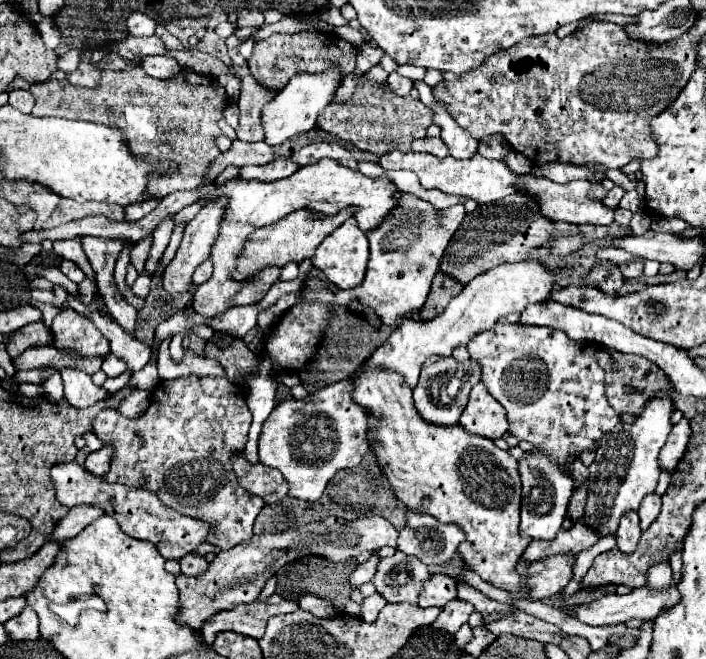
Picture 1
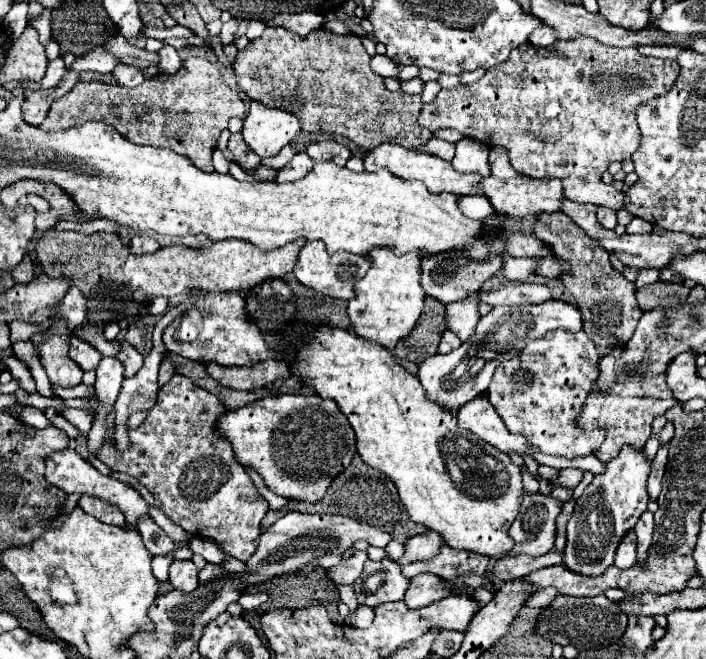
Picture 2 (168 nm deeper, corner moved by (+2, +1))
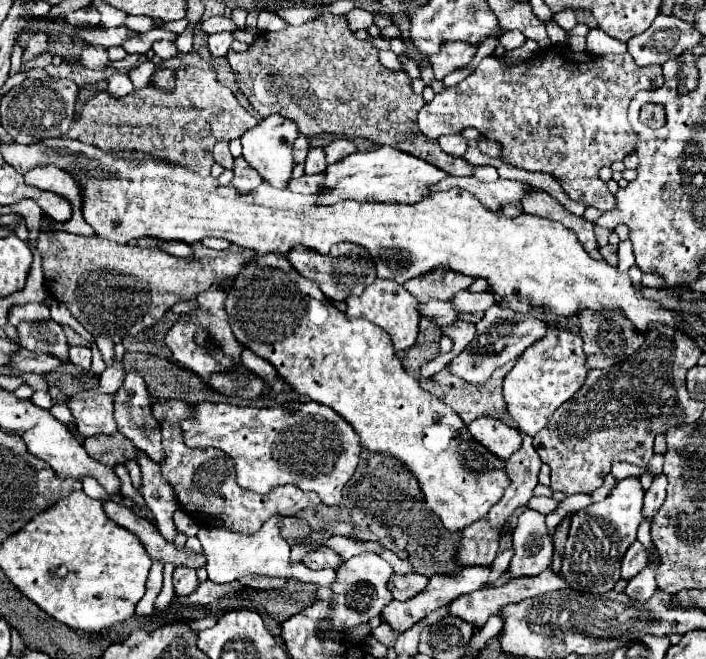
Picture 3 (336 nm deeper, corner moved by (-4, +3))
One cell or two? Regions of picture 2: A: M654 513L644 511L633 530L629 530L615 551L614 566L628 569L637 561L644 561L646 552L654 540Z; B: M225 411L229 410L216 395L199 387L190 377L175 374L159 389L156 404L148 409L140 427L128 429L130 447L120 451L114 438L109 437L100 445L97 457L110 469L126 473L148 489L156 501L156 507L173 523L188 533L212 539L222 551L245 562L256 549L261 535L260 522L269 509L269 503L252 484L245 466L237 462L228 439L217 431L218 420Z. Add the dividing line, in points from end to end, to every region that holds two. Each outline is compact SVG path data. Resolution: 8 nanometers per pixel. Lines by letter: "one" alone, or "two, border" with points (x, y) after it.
A: two, border (633, 530), (636, 538), (636, 558), (638, 560)
B: one

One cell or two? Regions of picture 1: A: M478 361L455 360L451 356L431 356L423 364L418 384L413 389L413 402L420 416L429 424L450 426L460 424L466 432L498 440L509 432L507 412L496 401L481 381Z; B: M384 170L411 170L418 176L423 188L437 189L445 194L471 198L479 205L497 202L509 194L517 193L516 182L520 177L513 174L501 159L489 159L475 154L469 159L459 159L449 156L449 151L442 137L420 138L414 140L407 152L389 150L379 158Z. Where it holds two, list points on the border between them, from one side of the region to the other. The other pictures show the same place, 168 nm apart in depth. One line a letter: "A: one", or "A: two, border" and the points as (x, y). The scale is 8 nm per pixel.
A: two, border (480, 381), (469, 391), (467, 401), (460, 414), (459, 423)
B: two, border (410, 149), (438, 157), (448, 155)

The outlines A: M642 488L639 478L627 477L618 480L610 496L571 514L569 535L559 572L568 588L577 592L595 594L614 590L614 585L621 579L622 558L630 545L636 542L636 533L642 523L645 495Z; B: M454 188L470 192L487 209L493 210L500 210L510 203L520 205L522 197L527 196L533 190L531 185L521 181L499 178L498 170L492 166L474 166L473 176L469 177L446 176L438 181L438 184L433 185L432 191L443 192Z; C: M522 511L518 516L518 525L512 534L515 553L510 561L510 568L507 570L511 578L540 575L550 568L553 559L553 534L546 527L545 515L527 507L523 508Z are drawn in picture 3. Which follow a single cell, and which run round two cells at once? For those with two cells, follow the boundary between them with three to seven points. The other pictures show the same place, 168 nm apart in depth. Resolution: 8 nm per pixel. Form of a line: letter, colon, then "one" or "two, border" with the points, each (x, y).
A: one
B: two, border (473, 176), (484, 181), (492, 181), (499, 178)
C: one

